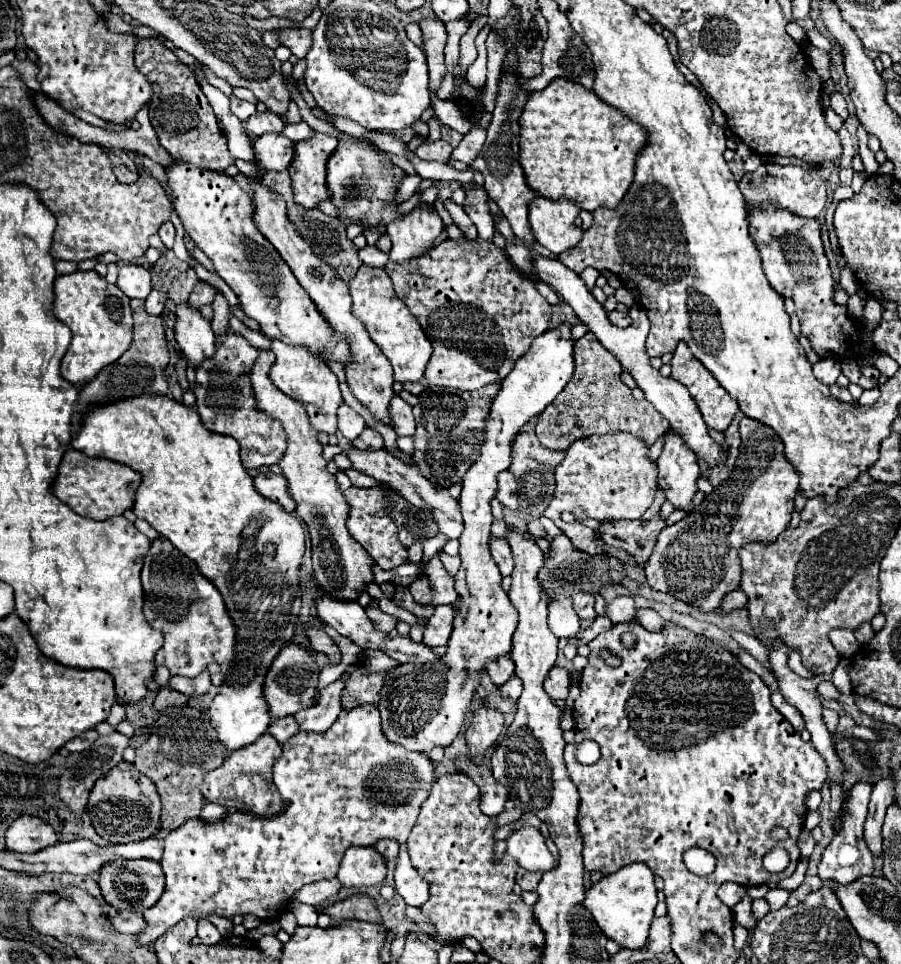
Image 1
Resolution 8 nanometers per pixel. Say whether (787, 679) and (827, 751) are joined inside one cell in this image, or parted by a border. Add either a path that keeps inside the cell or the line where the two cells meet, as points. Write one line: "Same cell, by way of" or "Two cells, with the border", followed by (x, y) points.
Same cell, by way of (823, 746)

